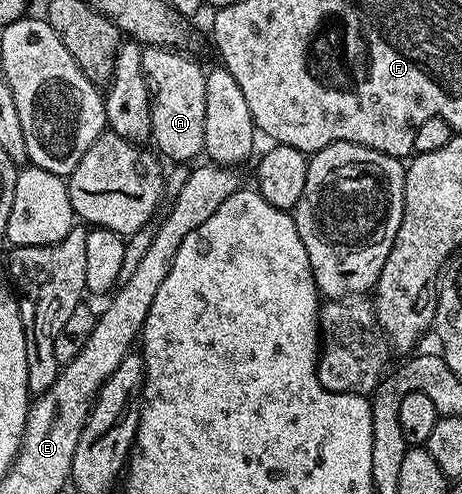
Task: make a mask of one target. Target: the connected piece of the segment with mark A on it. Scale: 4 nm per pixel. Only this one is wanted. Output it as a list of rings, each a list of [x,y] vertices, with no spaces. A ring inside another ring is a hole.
[[[150,47],[143,50],[143,73],[149,82],[151,101],[152,142],[166,160],[185,165],[205,150],[203,117],[205,116],[206,68],[200,67],[189,55],[171,47]]]

